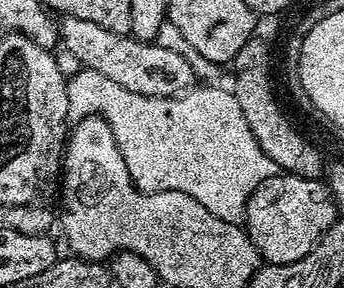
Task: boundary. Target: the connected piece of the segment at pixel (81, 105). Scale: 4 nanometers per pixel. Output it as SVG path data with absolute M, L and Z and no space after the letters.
M82 67L77 71L81 72L70 75L67 80L70 121L95 115L105 117L127 162L127 170L142 192L185 192L211 210L215 218L237 222L244 217L247 202L259 182L271 178L278 171L275 161L260 149L239 102L228 87L194 86L188 92L175 96L144 96L119 86L119 82L90 68Z

